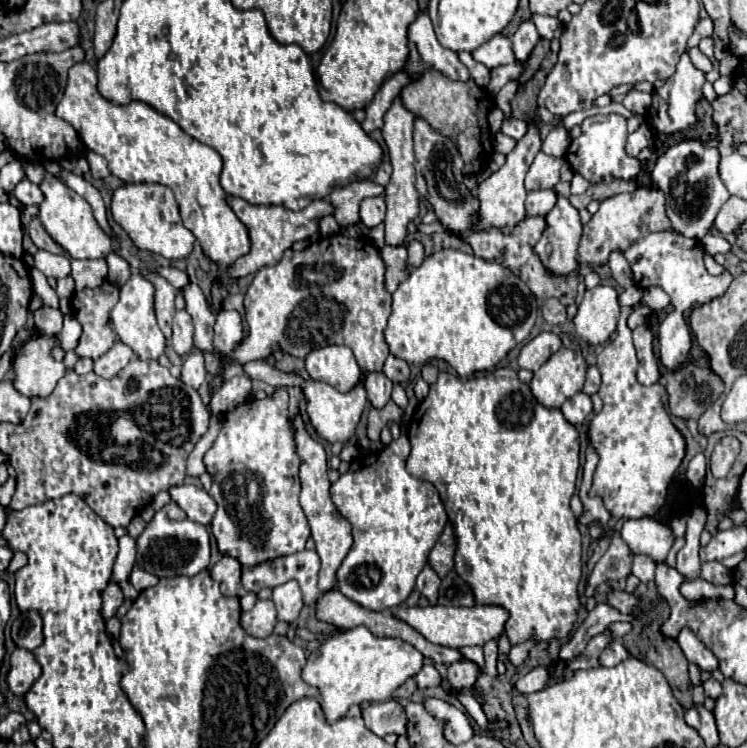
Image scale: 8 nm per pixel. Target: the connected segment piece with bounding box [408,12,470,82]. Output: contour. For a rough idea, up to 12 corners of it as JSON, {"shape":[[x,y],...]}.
{"shape":[[428,14],[408,26],[426,66],[450,80],[468,80],[468,68],[444,48]]}

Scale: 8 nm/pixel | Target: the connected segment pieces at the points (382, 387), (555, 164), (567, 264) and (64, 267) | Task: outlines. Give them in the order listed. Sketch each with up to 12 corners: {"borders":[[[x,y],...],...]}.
{"borders":[[[382,372],[366,376],[366,392],[374,408],[390,402],[392,382]],[[538,152],[526,174],[526,190],[554,188],[562,156]],[[564,196],[534,252],[552,276],[576,272],[580,214]],[[44,250],[34,254],[34,266],[44,276],[64,278],[70,262]]]}

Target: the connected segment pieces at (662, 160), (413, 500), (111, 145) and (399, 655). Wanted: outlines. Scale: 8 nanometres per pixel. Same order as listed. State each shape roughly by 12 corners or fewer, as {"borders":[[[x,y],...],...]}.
{"borders":[[[668,148],[652,170],[672,230],[702,240],[730,198],[718,150]],[[406,430],[330,488],[354,544],[336,588],[400,606],[448,522]],[[68,70],[56,116],[128,184],[168,186],[222,272],[250,250],[222,158],[146,102]],[[356,626],[310,652],[326,722],[382,702],[422,668],[400,638]]]}

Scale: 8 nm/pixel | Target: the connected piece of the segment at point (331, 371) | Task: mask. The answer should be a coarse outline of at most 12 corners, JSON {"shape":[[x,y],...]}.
{"shape":[[324,346],[306,356],[312,380],[348,392],[360,366],[348,346]]}

